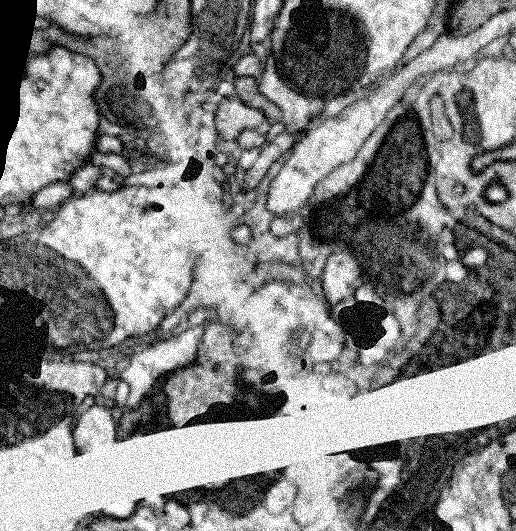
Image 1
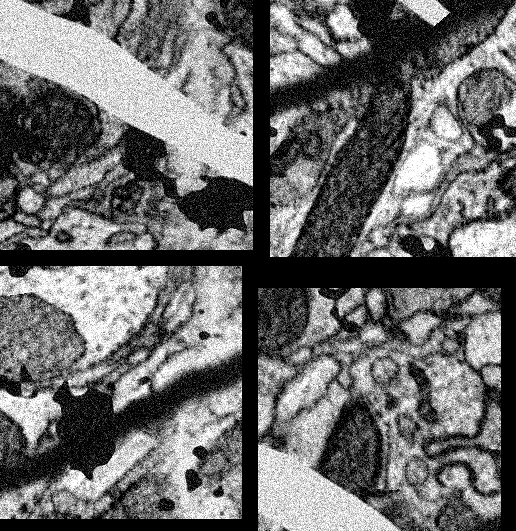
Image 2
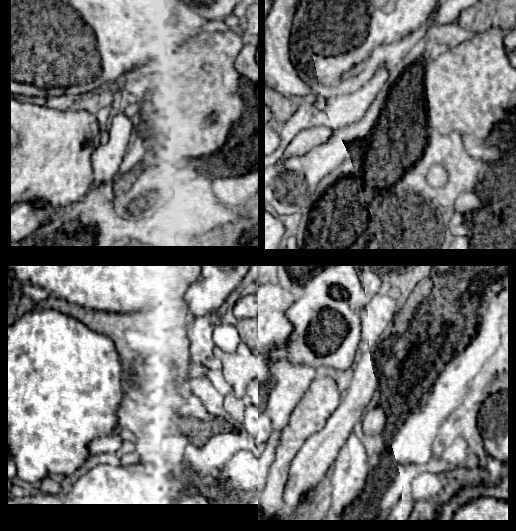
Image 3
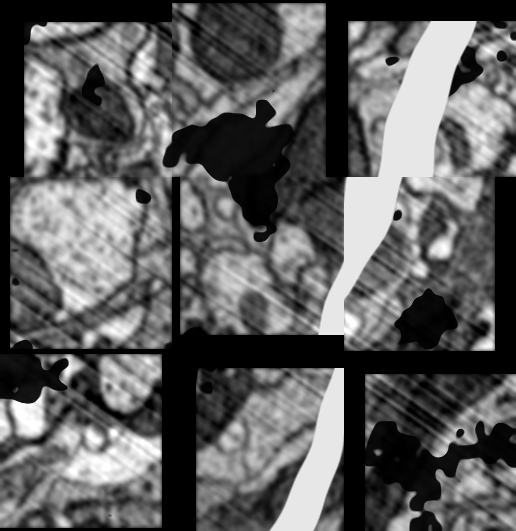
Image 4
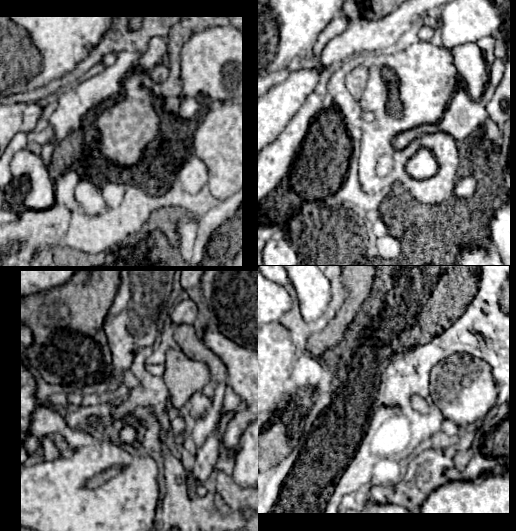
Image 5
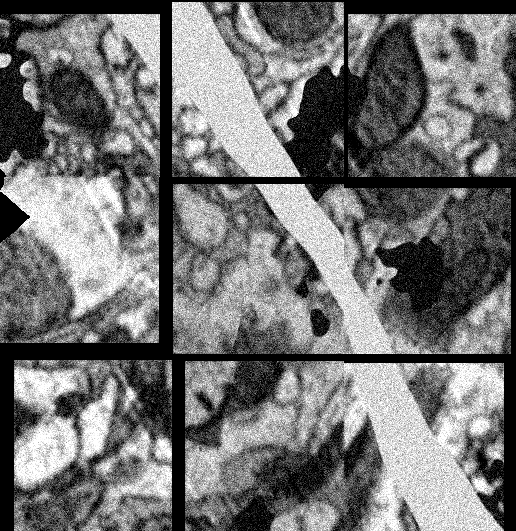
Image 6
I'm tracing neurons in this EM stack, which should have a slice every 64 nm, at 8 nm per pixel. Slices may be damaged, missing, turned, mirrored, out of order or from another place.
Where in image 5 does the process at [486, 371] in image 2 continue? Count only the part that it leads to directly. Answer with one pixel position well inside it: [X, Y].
[468, 58]

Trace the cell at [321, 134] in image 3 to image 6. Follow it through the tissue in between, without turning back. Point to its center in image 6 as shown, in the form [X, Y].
[270, 99]

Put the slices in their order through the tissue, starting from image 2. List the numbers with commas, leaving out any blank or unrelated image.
2, 5, 1, 4, 6, 3

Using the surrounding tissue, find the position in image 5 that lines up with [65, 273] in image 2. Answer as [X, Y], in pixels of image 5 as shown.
[91, 494]

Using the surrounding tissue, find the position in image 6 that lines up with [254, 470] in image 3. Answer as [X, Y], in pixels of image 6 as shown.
[197, 200]

